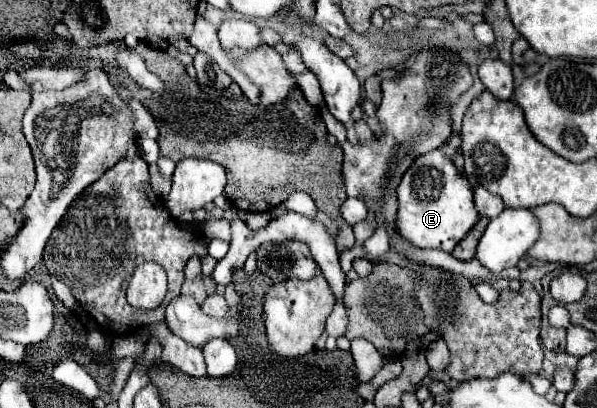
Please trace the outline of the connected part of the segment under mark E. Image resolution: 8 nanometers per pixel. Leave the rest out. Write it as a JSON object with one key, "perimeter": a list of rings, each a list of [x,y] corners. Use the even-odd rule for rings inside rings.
{"perimeter":[[[454,135],[442,147],[418,157],[398,185],[398,231],[420,249],[442,249],[450,253],[480,219],[474,205],[474,189],[468,177],[452,163],[458,147],[460,137]]]}

